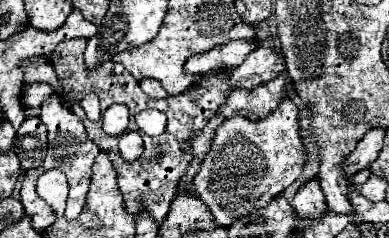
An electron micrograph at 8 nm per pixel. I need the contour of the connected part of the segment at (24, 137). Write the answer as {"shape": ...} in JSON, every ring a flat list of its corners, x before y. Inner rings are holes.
{"shape":[[26,119,16,131,16,155,24,169,38,169,44,163,48,149,46,127,42,121]]}

